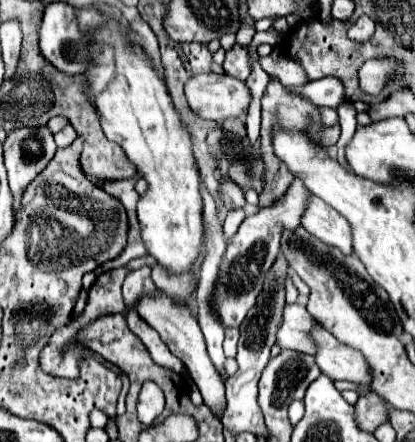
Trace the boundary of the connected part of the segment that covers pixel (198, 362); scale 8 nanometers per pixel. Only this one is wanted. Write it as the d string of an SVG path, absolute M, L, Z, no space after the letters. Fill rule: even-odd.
M155 291L155 293L141 295L135 303L135 311L139 313L139 317L143 321L147 321L161 335L161 339L167 343L167 347L173 351L173 355L177 355L185 363L187 373L191 375L191 379L195 381L195 385L199 387L199 391L203 395L205 405L213 411L215 416L223 412L227 405L225 387L223 387L221 375L215 371L215 367L207 355L207 347L203 343L203 333L199 331L199 321L195 319L195 313L191 311L191 307L185 305L183 301L173 299L165 291Z

